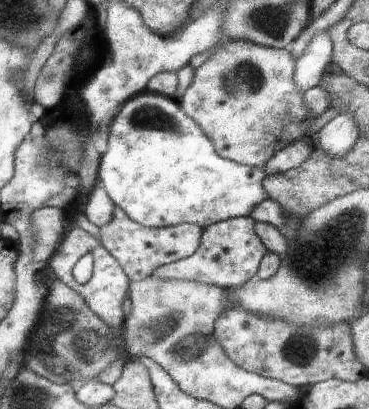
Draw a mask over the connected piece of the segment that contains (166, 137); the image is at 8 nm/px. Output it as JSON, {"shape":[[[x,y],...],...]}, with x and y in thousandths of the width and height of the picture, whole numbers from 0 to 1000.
{"shape":[[[393,222],[363,232],[360,242],[350,242],[328,262],[328,271],[312,281],[312,291],[301,296],[301,306],[290,311],[290,369],[274,384],[263,447],[276,452],[276,460],[285,462],[309,501],[331,511],[350,535],[358,535],[377,550],[398,553],[401,557],[439,557],[485,548],[528,548],[553,557],[580,545],[599,545],[599,540],[615,540],[640,531],[675,531],[680,516],[702,496],[713,496],[718,487],[729,487],[729,477],[724,477],[724,467],[713,462],[710,452],[718,430],[718,403],[713,408],[669,408],[669,403],[653,403],[653,399],[637,399],[637,394],[588,379],[588,369],[583,369],[577,350],[566,345],[566,335],[556,325],[547,325],[545,311],[518,286],[501,281],[501,274],[488,264],[488,254],[472,240]]]}

